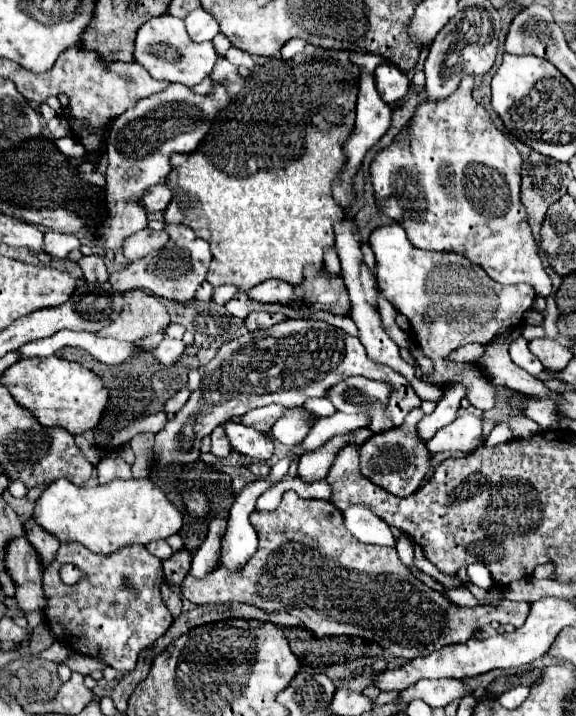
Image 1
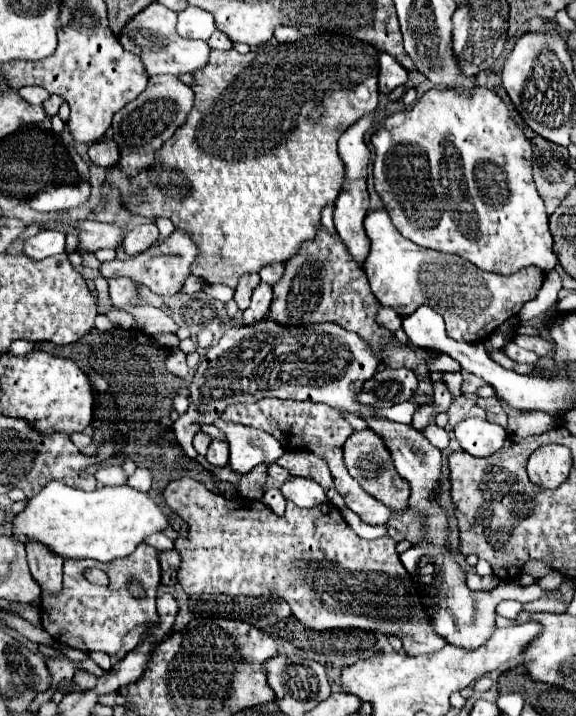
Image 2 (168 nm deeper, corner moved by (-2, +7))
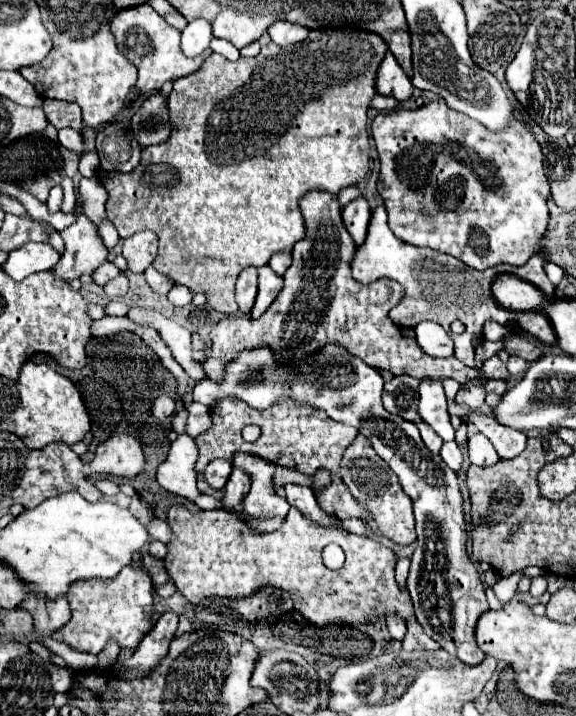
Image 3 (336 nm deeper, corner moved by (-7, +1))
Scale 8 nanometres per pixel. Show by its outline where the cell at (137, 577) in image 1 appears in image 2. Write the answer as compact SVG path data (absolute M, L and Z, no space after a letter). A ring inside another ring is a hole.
M142 543L130 557L112 561L110 565L102 565L98 561L64 561L64 589L60 595L42 597L42 627L52 635L54 641L80 649L80 651L104 651L112 659L124 659L148 633L150 625L158 623L156 613L156 589L160 585L160 565L156 559L156 551ZM86 569L102 569L110 577L108 587L92 585L86 577ZM130 579L136 579L144 595L134 597L128 591ZM140 627L140 631L136 631Z

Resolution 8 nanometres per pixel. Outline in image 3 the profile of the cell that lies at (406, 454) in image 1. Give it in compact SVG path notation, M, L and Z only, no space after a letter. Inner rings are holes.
M357 435L357 439L347 447L343 461L341 461L341 479L353 493L353 497L363 503L369 513L371 521L367 521L367 527L383 537L389 537L401 545L407 545L415 541L415 525L413 525L413 511L411 511L411 499L409 495L399 487L399 479L395 479L395 473L389 469L389 465L379 459L373 445L365 435Z

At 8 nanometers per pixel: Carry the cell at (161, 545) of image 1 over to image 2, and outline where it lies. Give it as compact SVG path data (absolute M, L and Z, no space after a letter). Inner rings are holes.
M152 533L150 537L146 537L146 543L156 551L168 551L174 547L174 541L168 539L164 533Z

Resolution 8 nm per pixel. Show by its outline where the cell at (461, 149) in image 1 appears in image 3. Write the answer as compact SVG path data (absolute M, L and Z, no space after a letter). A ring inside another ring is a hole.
M435 99L435 101L431 101L419 109L413 109L413 111L397 109L391 113L379 113L371 123L371 133L373 133L377 153L381 159L381 173L379 173L377 191L381 193L383 201L385 201L385 209L389 215L389 227L401 241L407 241L415 247L429 247L429 249L453 255L477 271L483 271L487 267L495 267L499 263L519 267L519 265L527 263L527 259L531 259L531 255L539 255L539 257L547 259L547 253L541 249L541 241L545 237L547 223L549 223L549 209L547 209L549 183L547 183L547 177L543 171L541 147L539 147L537 139L531 135L531 131L521 121L511 119L511 123L503 131L487 131L479 121L475 121L467 115L461 115L457 111L451 111L447 107L447 103L443 103L443 99Z

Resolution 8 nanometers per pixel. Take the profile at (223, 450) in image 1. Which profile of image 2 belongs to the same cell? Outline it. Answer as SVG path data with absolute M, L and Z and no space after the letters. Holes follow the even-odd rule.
M212 441L206 453L206 459L214 467L224 467L228 463L228 443L226 441Z

